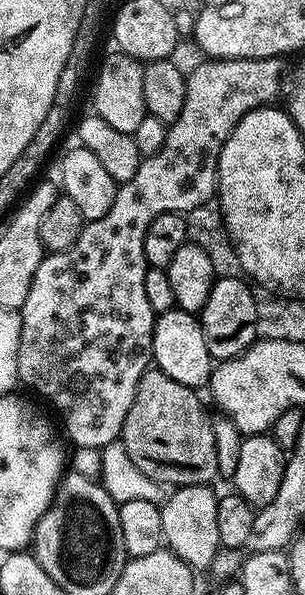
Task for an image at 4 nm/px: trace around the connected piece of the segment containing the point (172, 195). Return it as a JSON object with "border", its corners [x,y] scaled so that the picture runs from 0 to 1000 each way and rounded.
{"border":[[[911,94],[885,97],[780,97],[777,101],[711,101],[705,97],[659,99],[659,108],[643,108],[613,123],[610,138],[610,171],[597,171],[597,192],[564,208],[551,210],[544,239],[498,262],[475,262],[459,271],[452,287],[439,299],[426,299],[407,309],[390,311],[374,333],[374,346],[361,346],[351,360],[334,360],[334,366],[285,371],[256,393],[256,407],[230,413],[230,420],[213,424],[164,424],[134,437],[125,454],[111,461],[111,474],[98,481],[98,494],[85,494],[85,508],[59,519],[66,539],[72,541],[72,568],[66,570],[66,587],[59,588],[59,622],[66,624],[62,644],[95,645],[131,666],[148,666],[177,684],[197,691],[197,699],[210,704],[210,719],[223,724],[220,738],[249,745],[252,755],[311,753],[341,755],[354,746],[384,745],[393,739],[393,726],[407,721],[413,696],[439,676],[439,662],[452,655],[452,642],[466,629],[482,625],[498,605],[498,563],[511,546],[515,526],[498,523],[492,506],[479,501],[479,461],[489,454],[489,440],[472,425],[472,408],[479,407],[479,387],[492,387],[492,373],[518,366],[518,360],[548,356],[584,356],[610,360],[626,350],[646,350],[685,341],[711,328],[708,294],[715,292],[715,272],[728,259],[728,245],[748,235],[748,227],[767,218],[774,207],[793,200],[810,188],[830,188],[836,182],[892,178],[908,173],[918,161],[918,133],[931,128],[934,103]]]}

